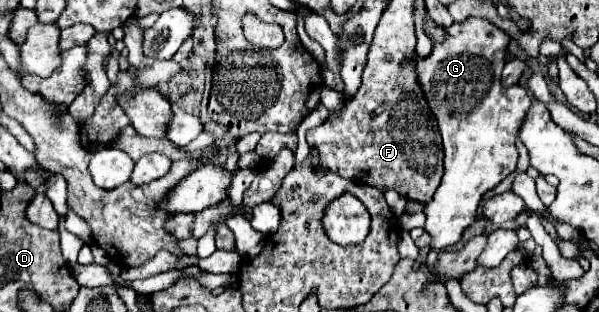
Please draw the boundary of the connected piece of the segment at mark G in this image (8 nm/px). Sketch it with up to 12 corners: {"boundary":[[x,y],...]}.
{"boundary":[[474,16],[414,52],[446,160],[424,206],[430,250],[456,244],[516,168],[532,104],[500,82],[510,42]]}

